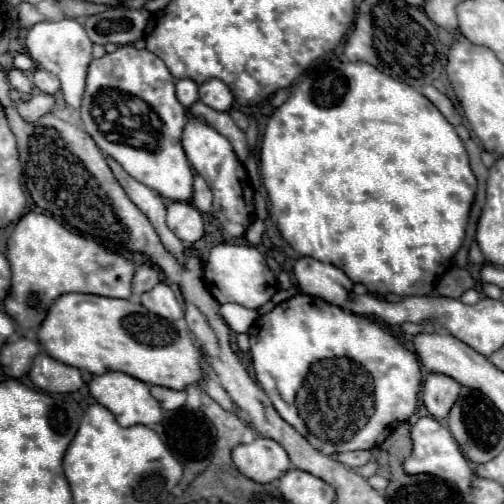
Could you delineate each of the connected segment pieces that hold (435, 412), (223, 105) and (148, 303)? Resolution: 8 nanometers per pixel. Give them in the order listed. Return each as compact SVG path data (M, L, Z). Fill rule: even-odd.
M428 374L422 390L422 402L436 420L444 422L458 394L460 394L460 384L454 378L442 374Z
M216 78L204 82L198 92L200 92L200 100L202 100L206 106L218 110L218 112L226 112L226 110L230 110L232 104L234 104L234 98L232 98L230 88L228 88L224 82L216 80Z
M156 284L156 288L144 292L140 296L140 302L144 304L144 308L148 308L150 312L156 312L158 316L176 322L178 318L182 318L182 308L174 296L174 290L168 284Z

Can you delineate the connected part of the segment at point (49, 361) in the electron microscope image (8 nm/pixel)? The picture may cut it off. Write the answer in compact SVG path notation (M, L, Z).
M40 352L36 356L28 376L38 390L44 390L48 394L76 392L84 384L78 368L62 364L52 356L48 356L46 352Z

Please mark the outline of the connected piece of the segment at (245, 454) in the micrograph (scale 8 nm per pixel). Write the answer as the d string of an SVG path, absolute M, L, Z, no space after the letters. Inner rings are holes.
M258 436L250 444L236 446L232 450L232 460L246 478L258 484L278 480L284 472L292 468L286 450L278 442L264 436Z

